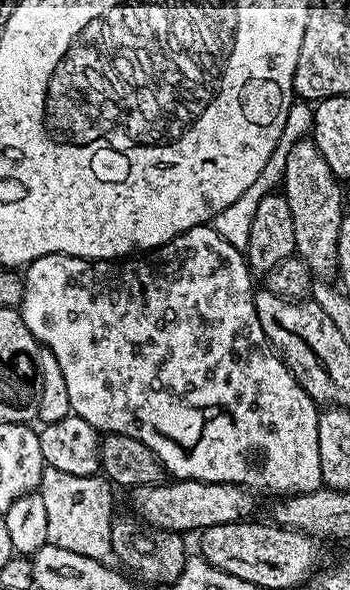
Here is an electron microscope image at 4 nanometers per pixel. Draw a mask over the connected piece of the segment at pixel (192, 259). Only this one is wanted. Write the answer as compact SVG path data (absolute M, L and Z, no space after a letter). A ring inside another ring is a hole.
M202 224L191 228L187 232L183 232L179 236L175 236L167 244L158 246L156 250L142 253L140 256L129 256L124 260L94 260L91 258L76 258L75 256L67 256L66 254L52 254L51 256L39 256L34 262L29 263L23 270L23 281L25 291L21 297L20 312L23 316L23 324L27 324L27 328L31 331L34 338L44 349L52 352L55 360L59 360L59 368L63 371L63 380L67 383L67 400L72 413L78 414L83 420L87 420L87 424L91 424L98 432L105 434L122 434L123 436L131 436L135 440L139 440L143 444L147 444L147 448L151 448L151 452L160 460L161 465L165 467L166 475L172 476L174 479L194 478L200 482L226 482L227 484L235 484L236 486L244 486L246 490L260 492L265 494L279 494L275 496L288 496L291 494L306 494L312 490L322 489L321 469L319 468L319 428L317 427L317 415L319 413L318 403L314 402L311 395L303 389L295 380L295 376L291 373L288 366L281 361L280 354L270 346L267 336L263 332L263 328L259 324L259 316L255 312L255 304L253 303L253 295L255 285L254 275L249 269L249 263L242 251L231 248L231 244L227 244L227 240L223 240L223 236L219 236L219 232L213 230L212 225Z

